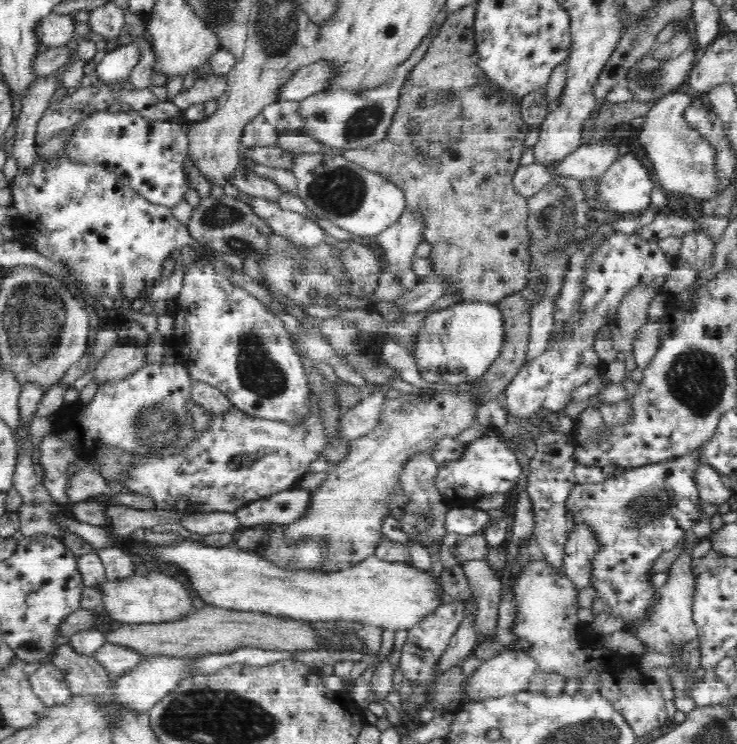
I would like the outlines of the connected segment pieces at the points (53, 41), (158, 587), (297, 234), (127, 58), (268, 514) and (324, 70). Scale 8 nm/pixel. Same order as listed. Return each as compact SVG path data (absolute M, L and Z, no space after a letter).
M68 13L45 16L34 30L37 45L48 49L67 45L78 38L75 24L75 18L71 18Z
M149 572L145 576L133 573L130 578L120 581L106 580L98 587L104 593L103 605L114 625L173 622L188 610L204 607L200 602L193 600L192 593L181 579L159 572Z
M252 197L248 206L252 208L255 216L264 220L264 224L268 225L272 232L281 234L284 238L290 238L291 242L298 245L316 246L329 237L326 236L326 231L318 227L318 222L297 211L282 209L275 201Z
M133 43L128 46L120 44L111 52L99 56L98 59L95 71L99 83L116 86L129 78L132 68L140 60L140 50Z
M299 487L293 490L284 490L278 494L274 494L263 501L258 501L254 505L247 506L240 509L236 513L242 529L259 529L261 526L273 527L274 525L286 525L294 523L300 519L306 511L309 510L309 502L312 492L308 489L301 489Z
M313 62L302 66L292 74L289 82L278 91L278 100L299 101L310 94L315 94L328 82L332 74L331 68L325 62Z

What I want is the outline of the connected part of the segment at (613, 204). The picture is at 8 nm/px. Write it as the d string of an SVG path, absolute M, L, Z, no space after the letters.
M628 152L622 154L619 158L612 163L600 176L598 182L598 208L602 210L611 210L618 212L618 214L628 214L628 212L642 212L651 205L650 196L654 190L655 181L652 178L652 173L644 168L644 163L636 154Z

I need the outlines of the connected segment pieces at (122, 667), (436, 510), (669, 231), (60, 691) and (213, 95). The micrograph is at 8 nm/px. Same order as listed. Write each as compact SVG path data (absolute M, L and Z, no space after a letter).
M104 644L94 654L94 659L112 676L118 676L128 672L142 658L147 657L149 656L114 644Z
M418 454L410 462L406 462L401 477L402 487L404 487L404 491L409 497L409 504L402 509L404 515L399 521L401 523L400 526L402 526L402 531L406 533L409 540L431 550L432 562L440 560L438 548L442 544L443 536L448 534L446 527L444 527L444 520L446 520L446 512L453 507L451 504L446 504L446 500L436 491L434 486L433 482L435 481L438 467L434 457L427 456L427 454Z
M655 214L654 220L650 224L638 230L635 235L642 239L662 240L667 236L680 237L688 231L707 231L700 223L694 219L685 219L677 214Z
M43 663L29 676L34 694L47 706L58 706L69 702L74 694L68 682L64 680L64 672L56 668L54 663Z
M208 76L208 80L198 80L194 88L190 88L186 94L178 94L172 98L178 108L188 108L190 104L204 104L208 100L218 100L218 96L227 94L227 76Z

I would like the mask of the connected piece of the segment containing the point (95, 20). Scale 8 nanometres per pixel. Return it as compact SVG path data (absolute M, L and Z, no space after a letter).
M108 2L90 13L88 24L91 31L103 36L104 40L119 39L119 35L124 33L125 14L115 3Z

